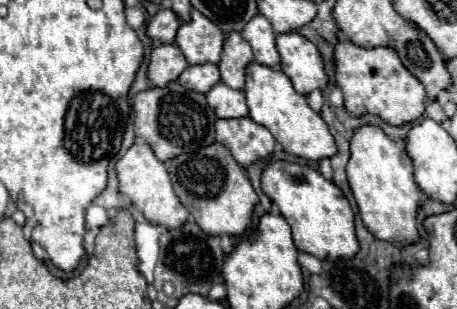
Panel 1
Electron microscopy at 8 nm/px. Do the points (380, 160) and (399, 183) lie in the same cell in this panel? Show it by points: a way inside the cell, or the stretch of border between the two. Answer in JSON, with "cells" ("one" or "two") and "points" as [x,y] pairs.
{"cells":"one","points":[[395,166]]}

